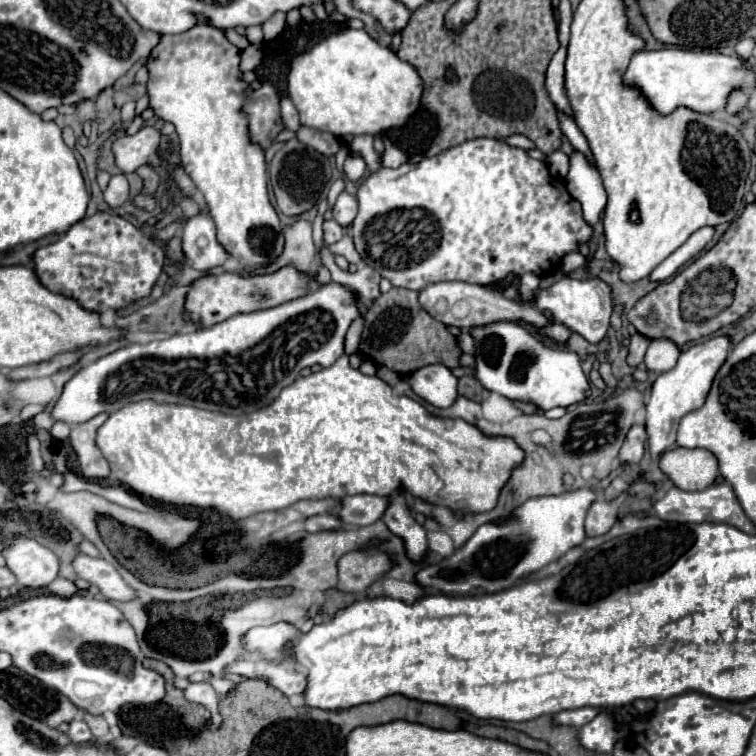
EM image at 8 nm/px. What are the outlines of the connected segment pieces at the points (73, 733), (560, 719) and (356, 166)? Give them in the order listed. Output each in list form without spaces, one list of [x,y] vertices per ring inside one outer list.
[[[76,718],[70,722],[70,728],[68,728],[68,736],[74,744],[82,744],[82,742],[88,742],[92,738],[92,732],[88,728],[88,724],[82,720],[82,718]]]
[[[578,708],[578,710],[564,710],[560,712],[554,722],[556,724],[568,724],[568,726],[576,726],[582,728],[584,724],[588,724],[590,720],[594,720],[602,710],[598,708]]]
[[[346,158],[344,172],[346,172],[346,178],[350,182],[358,182],[366,174],[366,164],[364,164],[362,158]]]

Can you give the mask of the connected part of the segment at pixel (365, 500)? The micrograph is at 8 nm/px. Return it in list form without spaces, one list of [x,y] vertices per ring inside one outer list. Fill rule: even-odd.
[[[368,494],[346,496],[340,500],[338,516],[342,518],[342,522],[352,526],[370,526],[384,516],[388,506],[390,500],[382,496],[368,496]]]

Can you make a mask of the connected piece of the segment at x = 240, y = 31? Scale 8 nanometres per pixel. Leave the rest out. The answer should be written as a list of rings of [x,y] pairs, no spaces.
[[[228,28],[228,30],[224,30],[226,32],[226,38],[232,42],[232,44],[236,44],[238,48],[247,48],[248,38],[245,36],[244,28]]]

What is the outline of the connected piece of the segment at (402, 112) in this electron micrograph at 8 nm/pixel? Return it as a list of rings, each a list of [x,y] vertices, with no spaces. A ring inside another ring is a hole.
[[[354,28],[330,34],[306,54],[296,56],[288,74],[288,96],[300,114],[300,124],[332,132],[334,136],[376,136],[384,130],[400,128],[422,106],[422,92],[424,82],[412,64],[400,60],[388,46],[378,44],[366,30]]]

